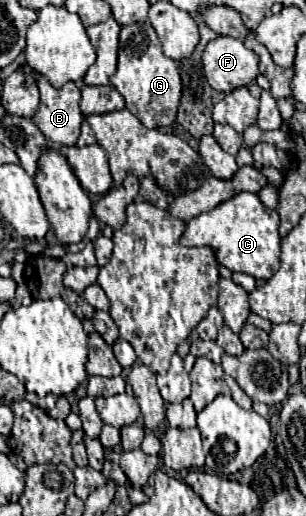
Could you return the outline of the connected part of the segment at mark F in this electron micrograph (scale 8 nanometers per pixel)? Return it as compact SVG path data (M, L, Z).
M234 37L210 41L202 53L202 65L210 87L222 93L246 87L258 77L258 55Z

